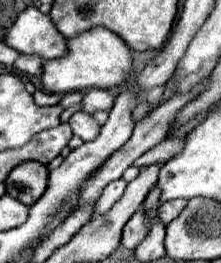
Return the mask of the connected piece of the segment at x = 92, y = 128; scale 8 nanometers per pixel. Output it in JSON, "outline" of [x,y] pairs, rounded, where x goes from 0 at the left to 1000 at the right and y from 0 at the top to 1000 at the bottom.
{"outline":[[[348,422],[321,437],[312,452],[312,475],[330,490],[330,513],[367,521],[376,536],[403,536],[403,529],[430,529],[448,513],[448,475],[439,460],[421,452],[421,437],[403,430],[376,430],[376,422]]]}

